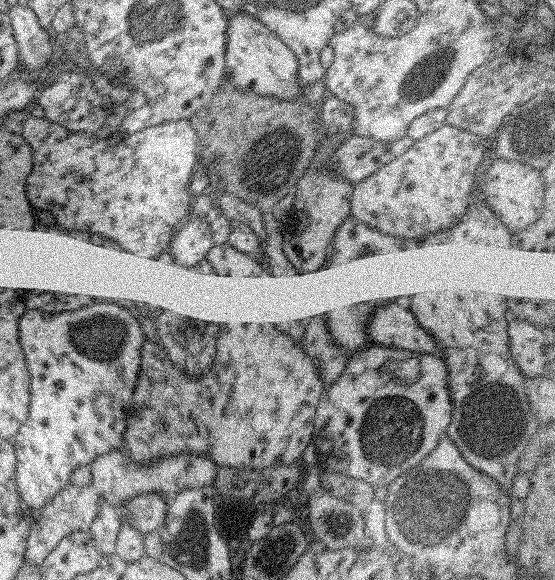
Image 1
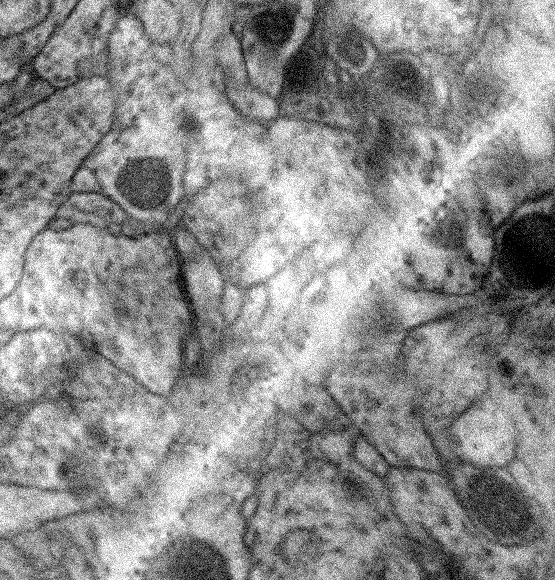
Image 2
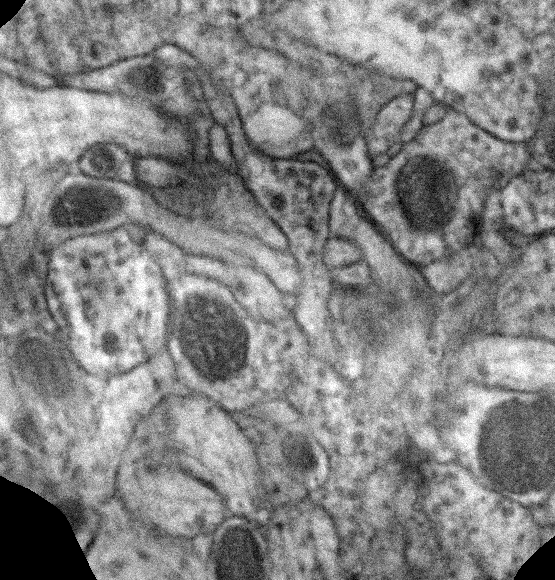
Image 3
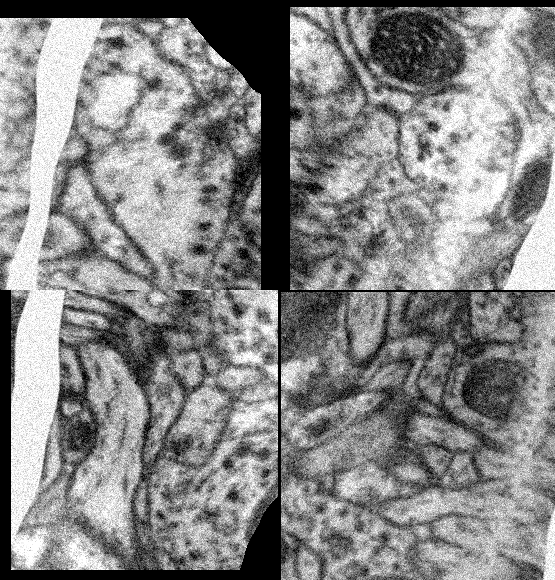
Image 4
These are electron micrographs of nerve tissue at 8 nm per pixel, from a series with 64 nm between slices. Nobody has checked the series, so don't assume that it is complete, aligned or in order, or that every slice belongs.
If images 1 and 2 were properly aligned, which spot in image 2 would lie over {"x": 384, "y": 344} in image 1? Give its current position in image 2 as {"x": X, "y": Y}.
{"x": 403, "y": 287}

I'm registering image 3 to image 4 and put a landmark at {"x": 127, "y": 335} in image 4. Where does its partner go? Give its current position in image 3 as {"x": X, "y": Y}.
{"x": 202, "y": 113}

